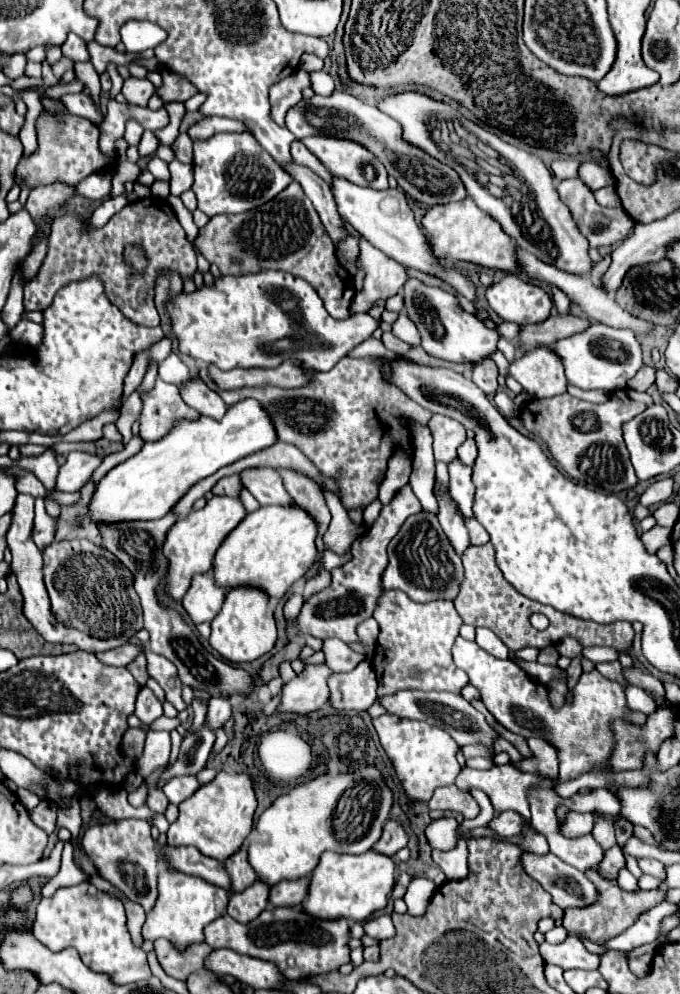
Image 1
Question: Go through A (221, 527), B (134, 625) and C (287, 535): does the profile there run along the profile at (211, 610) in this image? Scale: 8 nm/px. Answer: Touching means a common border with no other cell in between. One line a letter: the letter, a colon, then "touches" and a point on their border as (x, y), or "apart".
A: touches (191, 581)
B: apart
C: touches (215, 583)

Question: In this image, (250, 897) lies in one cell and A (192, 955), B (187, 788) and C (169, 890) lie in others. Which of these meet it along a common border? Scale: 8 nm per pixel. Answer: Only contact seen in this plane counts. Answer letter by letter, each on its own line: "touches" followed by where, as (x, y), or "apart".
A: apart
B: apart
C: touches (227, 903)

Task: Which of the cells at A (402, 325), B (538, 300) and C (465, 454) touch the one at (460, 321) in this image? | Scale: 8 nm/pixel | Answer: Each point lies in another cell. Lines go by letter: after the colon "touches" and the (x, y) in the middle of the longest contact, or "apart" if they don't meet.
A: touches (415, 324)
B: touches (513, 322)
C: apart

